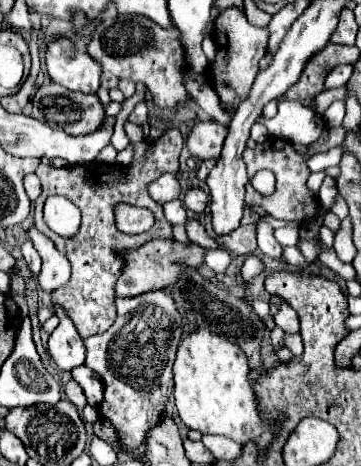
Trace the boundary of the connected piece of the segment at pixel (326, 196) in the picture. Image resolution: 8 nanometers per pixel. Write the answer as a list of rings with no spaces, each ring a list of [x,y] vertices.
[[[324,179],[320,190],[319,190],[319,200],[321,205],[327,206],[327,210],[330,210],[335,203],[335,198],[338,194],[338,189],[336,186],[335,179]]]

